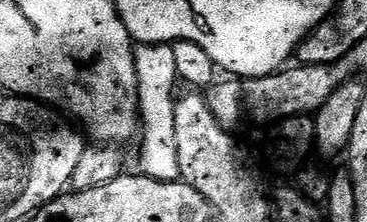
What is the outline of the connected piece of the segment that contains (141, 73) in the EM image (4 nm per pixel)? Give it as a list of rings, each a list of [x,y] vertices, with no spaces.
[[[138,44],[133,48],[136,62],[136,90],[139,123],[139,168],[144,176],[157,181],[180,179],[178,154],[175,143],[174,86],[177,86],[177,71],[172,45]]]

